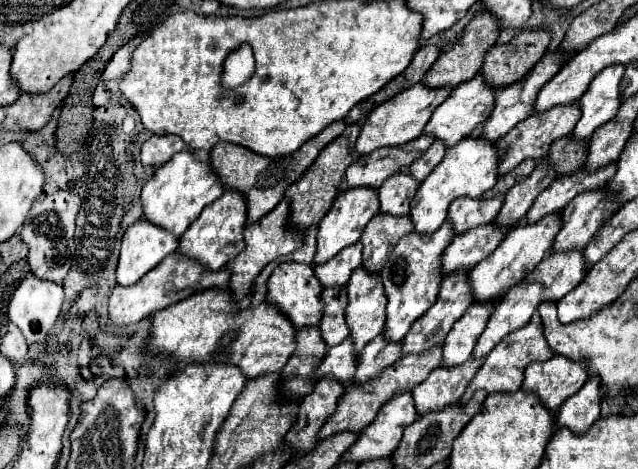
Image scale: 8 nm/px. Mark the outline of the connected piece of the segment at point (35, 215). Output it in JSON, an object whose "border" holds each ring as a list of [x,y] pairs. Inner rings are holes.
{"border":[[[57,191],[53,195],[45,195],[31,207],[29,217],[23,223],[19,235],[23,243],[29,247],[27,261],[31,265],[33,275],[55,283],[63,283],[75,253],[73,233],[75,233],[75,217],[79,207],[81,207],[81,199],[77,197],[77,193],[69,193],[69,191]]]}

